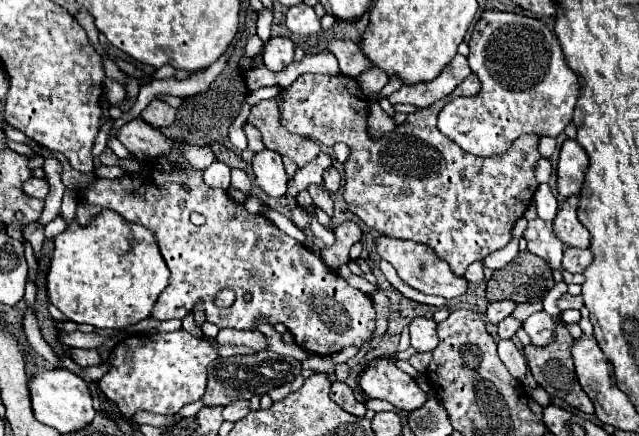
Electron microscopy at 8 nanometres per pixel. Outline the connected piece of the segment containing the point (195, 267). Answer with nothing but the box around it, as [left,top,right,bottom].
[76,152,376,354]

